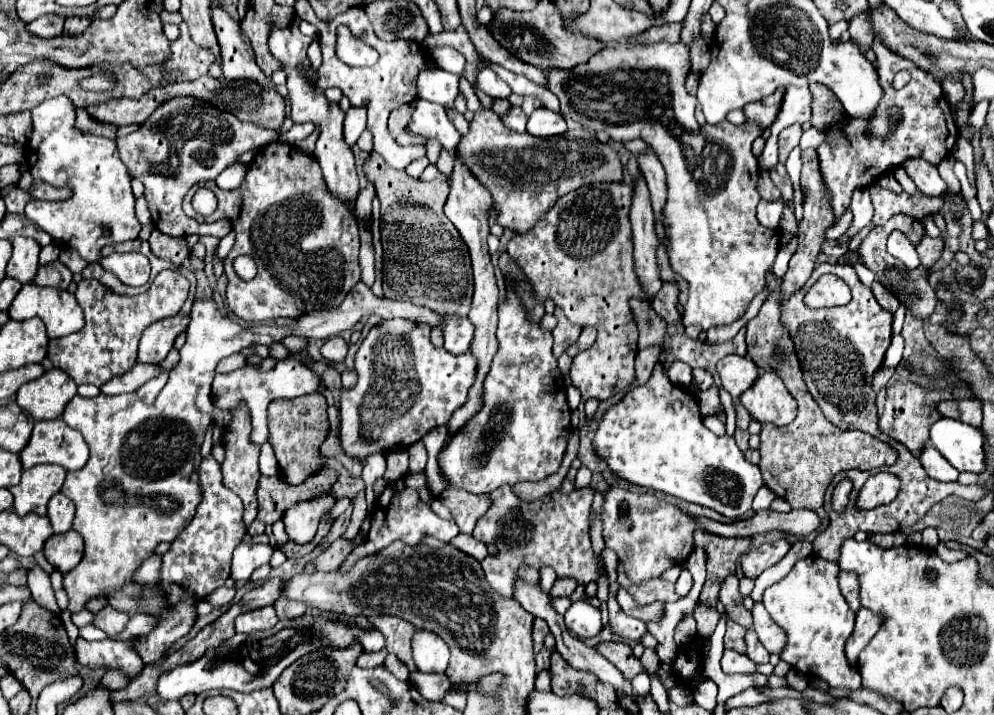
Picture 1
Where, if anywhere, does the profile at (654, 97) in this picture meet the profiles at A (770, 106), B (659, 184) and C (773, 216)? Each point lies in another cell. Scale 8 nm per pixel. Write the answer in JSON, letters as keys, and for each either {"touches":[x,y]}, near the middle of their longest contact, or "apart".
{"A":{"touches":[756,122]},"B":{"touches":[665,182]},"C":{"touches":[760,222]}}

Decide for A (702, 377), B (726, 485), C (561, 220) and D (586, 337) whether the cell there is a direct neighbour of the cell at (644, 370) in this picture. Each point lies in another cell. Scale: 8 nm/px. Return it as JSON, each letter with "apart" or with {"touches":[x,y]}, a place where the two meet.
{"A":"apart","B":{"touches":[649,377]},"C":{"touches":[634,368]},"D":"apart"}

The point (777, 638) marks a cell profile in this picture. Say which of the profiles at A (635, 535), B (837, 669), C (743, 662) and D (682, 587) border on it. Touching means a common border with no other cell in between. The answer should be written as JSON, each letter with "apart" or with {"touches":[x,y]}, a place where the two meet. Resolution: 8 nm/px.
{"A":"apart","B":{"touches":[776,625]},"C":"apart","D":"apart"}

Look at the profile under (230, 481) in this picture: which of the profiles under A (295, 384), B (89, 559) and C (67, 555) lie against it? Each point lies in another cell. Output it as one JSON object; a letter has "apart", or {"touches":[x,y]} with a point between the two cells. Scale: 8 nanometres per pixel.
{"A":{"touches":[250,422]},"B":{"touches":[230,420]},"C":"apart"}

